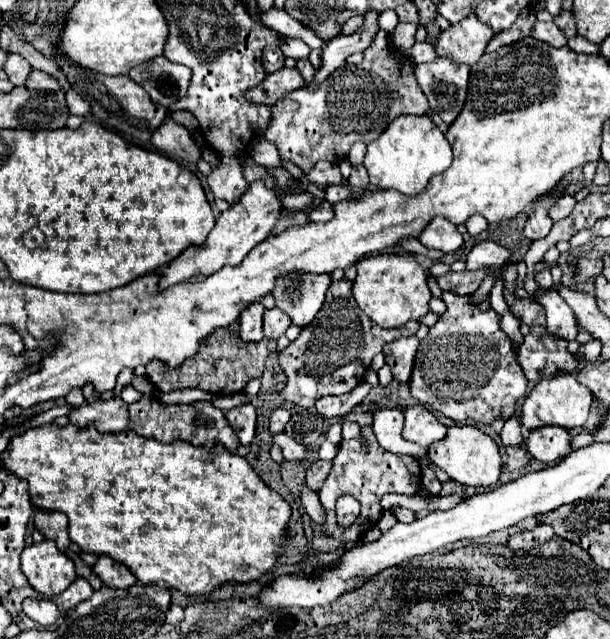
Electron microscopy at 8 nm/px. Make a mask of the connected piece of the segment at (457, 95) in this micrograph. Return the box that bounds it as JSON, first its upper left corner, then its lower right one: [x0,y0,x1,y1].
[415,56,469,124]

